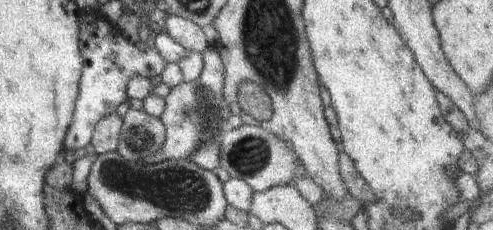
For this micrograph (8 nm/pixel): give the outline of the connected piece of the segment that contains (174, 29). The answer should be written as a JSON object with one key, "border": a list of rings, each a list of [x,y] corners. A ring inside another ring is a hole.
{"border":[[[168,16],[163,23],[164,31],[172,40],[181,44],[187,51],[203,53],[209,46],[202,27],[181,16]]]}

